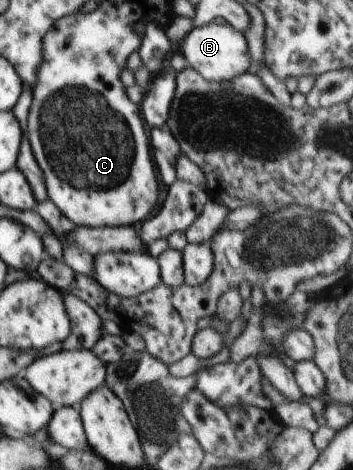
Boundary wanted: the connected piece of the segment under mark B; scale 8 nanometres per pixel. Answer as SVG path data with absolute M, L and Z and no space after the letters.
M209 23L199 28L194 28L182 40L182 52L188 67L195 69L204 79L213 82L233 80L251 68L248 43L241 31L228 24Z

